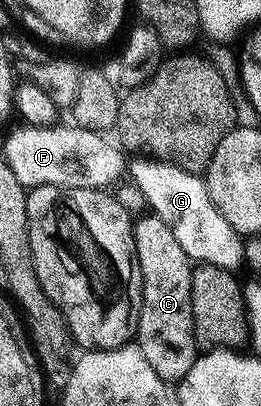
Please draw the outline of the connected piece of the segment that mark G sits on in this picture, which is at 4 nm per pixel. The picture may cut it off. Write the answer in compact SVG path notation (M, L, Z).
M133 159L128 162L127 177L143 193L146 206L156 217L163 219L167 227L171 227L175 240L179 242L179 247L183 247L190 261L230 271L242 266L245 260L242 234L237 233L235 227L219 215L215 203L211 203L204 176L188 173L166 161Z

